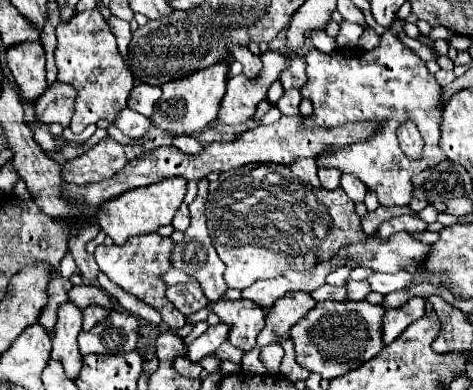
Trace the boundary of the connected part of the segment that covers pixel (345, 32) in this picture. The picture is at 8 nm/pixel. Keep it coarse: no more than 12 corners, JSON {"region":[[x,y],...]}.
{"region":[[344,20],[336,37],[338,49],[356,48],[363,26]]}

